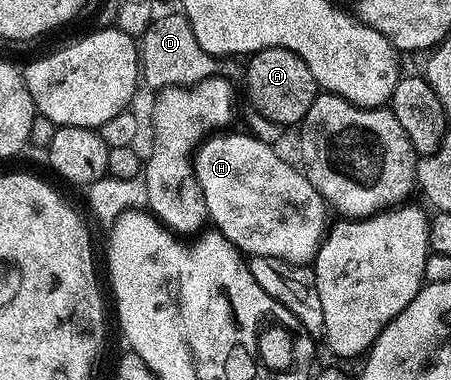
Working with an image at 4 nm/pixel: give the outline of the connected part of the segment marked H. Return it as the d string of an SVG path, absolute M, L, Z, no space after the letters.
M213 134L208 137L198 147L195 153L195 171L197 181L201 187L201 193L205 199L205 205L209 211L209 220L212 227L216 231L221 232L233 244L234 248L242 254L249 256L270 256L271 258L279 258L280 260L289 260L293 264L305 264L312 261L317 255L317 250L321 246L322 239L327 231L327 223L325 224L325 212L327 213L327 205L325 199L315 190L315 186L311 186L311 182L306 178L304 171L292 168L275 149L269 144L264 144L261 140L256 140L253 136L221 136L225 134Z

